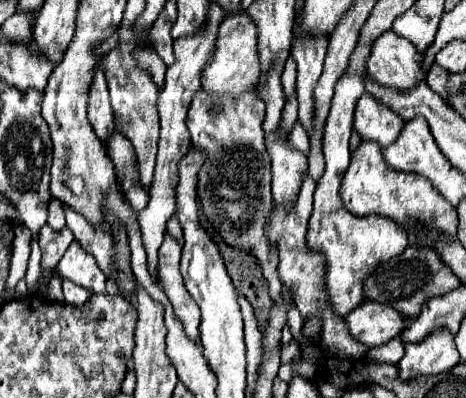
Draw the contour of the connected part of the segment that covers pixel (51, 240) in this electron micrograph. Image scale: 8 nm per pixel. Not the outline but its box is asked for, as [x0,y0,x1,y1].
[38,226,74,272]

